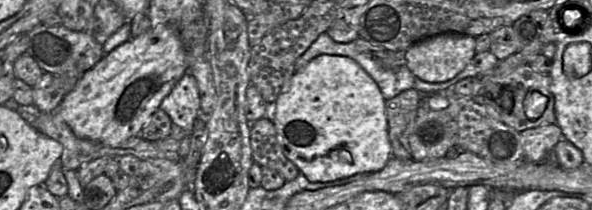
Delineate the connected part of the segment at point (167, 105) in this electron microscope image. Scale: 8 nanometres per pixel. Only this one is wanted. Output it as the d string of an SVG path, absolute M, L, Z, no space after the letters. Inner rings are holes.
M186 72L174 85L169 94L164 97L159 109L165 111L173 124L186 131L186 136L180 141L178 154L185 157L190 148L190 135L193 124L199 114L200 95L195 77Z

